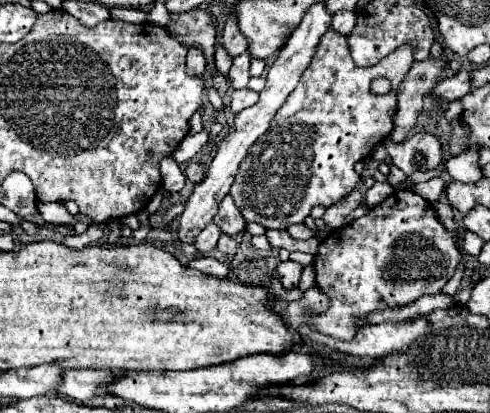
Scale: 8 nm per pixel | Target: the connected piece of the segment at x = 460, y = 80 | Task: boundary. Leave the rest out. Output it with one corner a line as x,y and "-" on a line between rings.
460,71
460,73
456,73
456,75
452,75
452,77
442,79
442,81
430,91
430,95
432,95
434,99
438,99
438,101
450,103
450,101
460,99
462,95
466,95
466,93
470,91
470,87
472,87
472,83
470,83
470,73
468,73
468,71

